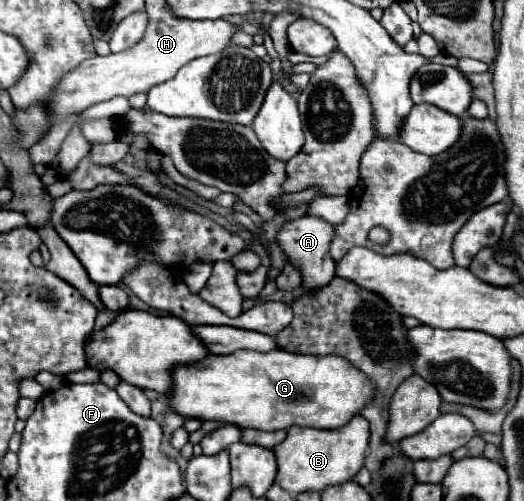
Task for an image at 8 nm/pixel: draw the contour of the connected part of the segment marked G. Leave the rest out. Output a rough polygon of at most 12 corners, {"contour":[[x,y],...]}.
{"contour":[[327,354],[175,368],[171,408],[257,430],[341,428],[377,388]]}

